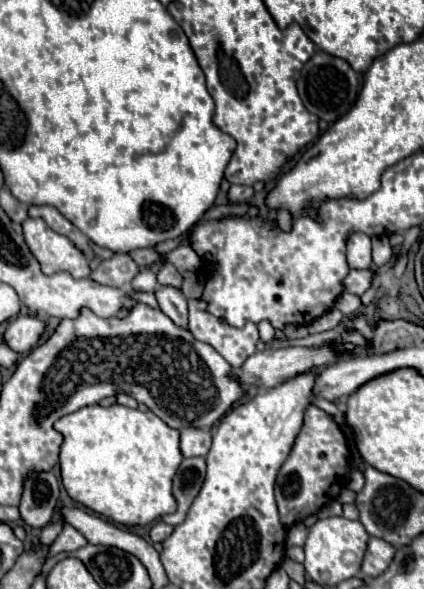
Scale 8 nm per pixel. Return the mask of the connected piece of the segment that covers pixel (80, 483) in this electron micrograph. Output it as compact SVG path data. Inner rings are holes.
M90 405L54 423L62 433L62 483L68 495L120 525L148 525L176 511L172 479L182 463L180 433L152 411Z

